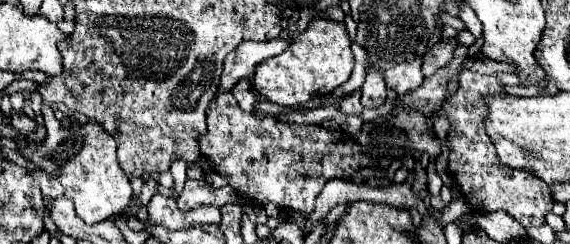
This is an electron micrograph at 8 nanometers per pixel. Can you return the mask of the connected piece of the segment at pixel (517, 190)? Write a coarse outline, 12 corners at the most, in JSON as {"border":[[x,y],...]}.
{"border":[[467,70],[439,114],[451,122],[451,178],[475,212],[545,224],[549,186],[501,164],[481,98],[495,76]]}

